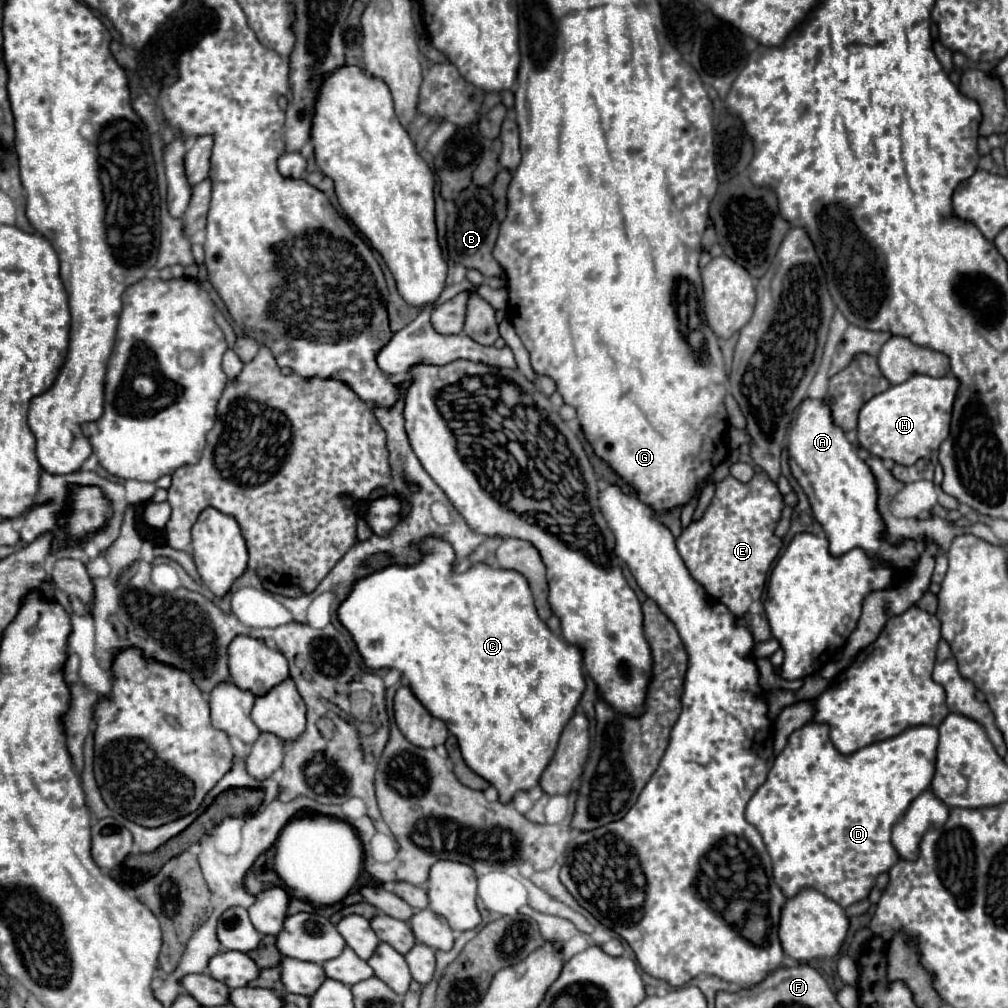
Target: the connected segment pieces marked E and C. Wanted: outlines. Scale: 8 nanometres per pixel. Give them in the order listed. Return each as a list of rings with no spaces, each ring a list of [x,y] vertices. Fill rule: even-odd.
[[[757,473],[749,483],[741,483],[729,475],[717,483],[703,519],[691,523],[677,539],[677,551],[691,577],[709,597],[729,607],[735,617],[745,615],[751,603],[763,595],[767,573],[783,545],[781,539],[773,535],[781,511],[783,495],[765,473]]]
[[[433,537],[423,541],[421,551],[423,551],[423,559],[415,567],[391,565],[379,573],[359,579],[355,583],[353,591],[349,593],[349,597],[339,607],[339,621],[353,635],[357,649],[359,649],[367,667],[371,667],[371,669],[389,667],[389,669],[397,669],[401,675],[407,677],[407,683],[409,683],[411,691],[415,693],[415,697],[427,707],[427,711],[431,715],[437,715],[439,719],[443,719],[447,729],[457,737],[457,743],[459,743],[459,749],[461,749],[461,755],[463,755],[467,767],[497,789],[501,803],[509,803],[509,801],[513,801],[513,797],[519,791],[529,791],[539,785],[539,779],[541,779],[545,767],[549,765],[551,757],[555,755],[559,735],[561,735],[565,723],[575,713],[575,707],[577,707],[577,703],[583,695],[583,689],[585,689],[585,679],[583,679],[583,671],[581,671],[581,649],[555,637],[547,629],[547,625],[539,619],[535,605],[533,605],[533,595],[531,595],[529,583],[521,573],[507,571],[507,569],[493,569],[485,563],[477,563],[471,569],[467,569],[465,573],[455,575],[451,569],[451,563],[455,561],[455,553],[453,553],[451,545],[447,541],[439,541]]]

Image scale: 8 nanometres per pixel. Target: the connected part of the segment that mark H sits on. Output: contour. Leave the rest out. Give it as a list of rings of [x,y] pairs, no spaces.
[[[913,375],[911,379],[891,385],[887,391],[875,395],[859,413],[857,443],[879,459],[893,459],[899,465],[913,465],[917,459],[927,459],[931,451],[949,435],[951,411],[957,397],[959,381],[953,375],[929,377]]]

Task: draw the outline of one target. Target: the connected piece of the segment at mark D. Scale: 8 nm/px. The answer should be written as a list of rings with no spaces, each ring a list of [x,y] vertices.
[[[809,721],[791,733],[767,781],[755,791],[745,809],[745,819],[761,833],[773,861],[773,877],[787,897],[793,897],[803,887],[813,887],[841,907],[867,899],[877,875],[899,861],[891,845],[891,829],[911,801],[929,787],[935,773],[937,739],[935,727],[919,725],[893,739],[867,745],[853,755],[843,755],[833,747],[827,723]]]

